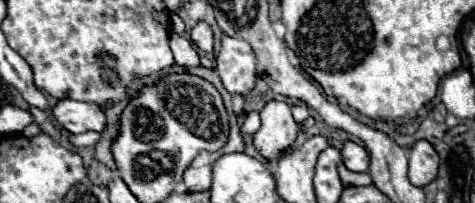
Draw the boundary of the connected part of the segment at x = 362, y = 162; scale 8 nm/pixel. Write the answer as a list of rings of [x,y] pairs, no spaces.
[[[346,142],[342,148],[342,162],[352,172],[366,172],[370,168],[370,156],[364,146]]]

